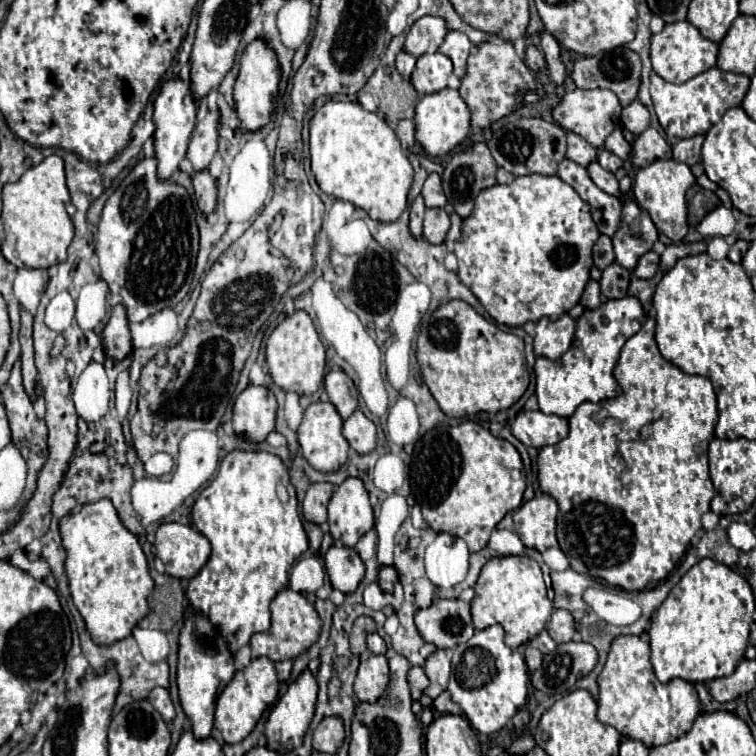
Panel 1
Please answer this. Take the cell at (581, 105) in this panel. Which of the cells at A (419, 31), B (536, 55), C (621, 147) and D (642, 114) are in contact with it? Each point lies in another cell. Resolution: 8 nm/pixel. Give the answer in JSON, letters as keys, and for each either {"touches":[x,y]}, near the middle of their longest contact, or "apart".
{"A":"apart","B":"apart","C":{"touches":[609,135]},"D":{"touches":[620,116]}}

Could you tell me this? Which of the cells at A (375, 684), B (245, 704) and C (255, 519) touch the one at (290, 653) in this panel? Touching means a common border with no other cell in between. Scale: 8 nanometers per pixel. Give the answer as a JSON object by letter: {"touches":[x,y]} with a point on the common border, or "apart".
{"A":"apart","B":{"touches":[264,655]},"C":{"touches":[270,614]}}

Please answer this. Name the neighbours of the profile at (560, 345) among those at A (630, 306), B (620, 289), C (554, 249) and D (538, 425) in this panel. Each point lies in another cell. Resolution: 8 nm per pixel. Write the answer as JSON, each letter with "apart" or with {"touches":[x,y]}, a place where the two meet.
{"A":{"touches":[566,351]},"B":"apart","C":{"touches":[552,319]},"D":"apart"}

